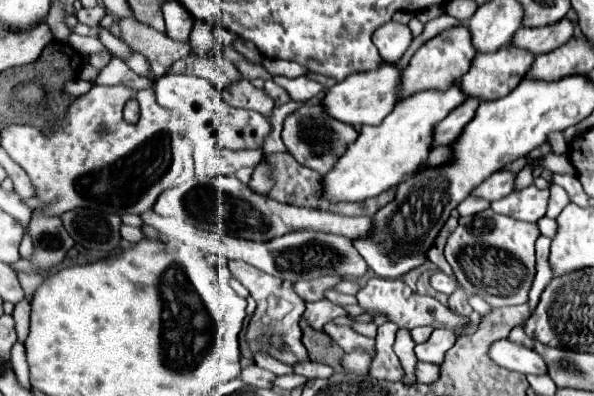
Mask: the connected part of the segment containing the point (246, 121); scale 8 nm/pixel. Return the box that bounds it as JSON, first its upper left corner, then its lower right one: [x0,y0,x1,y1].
[153,74,273,150]

